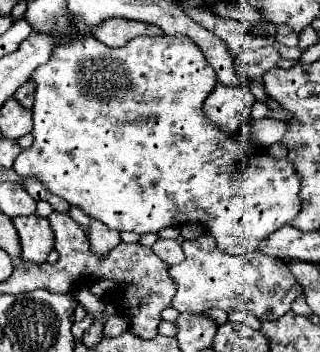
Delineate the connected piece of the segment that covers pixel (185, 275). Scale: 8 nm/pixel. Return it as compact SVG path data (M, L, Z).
M201 235L195 241L183 241L185 261L169 267L169 275L177 283L177 293L171 301L171 307L187 313L187 311L207 311L207 309L223 309L235 311L245 309L257 315L259 319L279 319L287 311L291 311L293 301L301 295L297 279L291 275L285 261L263 255L227 255L221 253L211 235Z

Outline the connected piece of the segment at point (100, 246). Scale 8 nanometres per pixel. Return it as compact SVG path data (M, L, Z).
M69 207L69 215L81 227L85 227L87 237L91 241L91 249L97 255L105 255L107 251L111 251L113 247L117 247L121 243L119 231L111 231L107 225L99 223L99 219L91 219L91 215L87 215L85 211L79 211L79 207Z

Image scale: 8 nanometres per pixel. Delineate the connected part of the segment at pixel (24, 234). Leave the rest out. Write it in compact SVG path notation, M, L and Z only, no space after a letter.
M33 213L25 217L15 217L13 225L21 241L21 259L33 263L45 261L45 257L53 249L53 239L55 239L49 219Z

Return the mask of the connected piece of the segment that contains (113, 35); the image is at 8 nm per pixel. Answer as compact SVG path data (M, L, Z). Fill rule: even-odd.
M107 19L105 23L101 23L95 29L95 39L99 39L103 45L107 47L123 47L127 45L131 39L139 37L139 35L147 35L147 37L163 37L163 29L149 25L149 23L141 23L141 21L127 21L127 19Z

